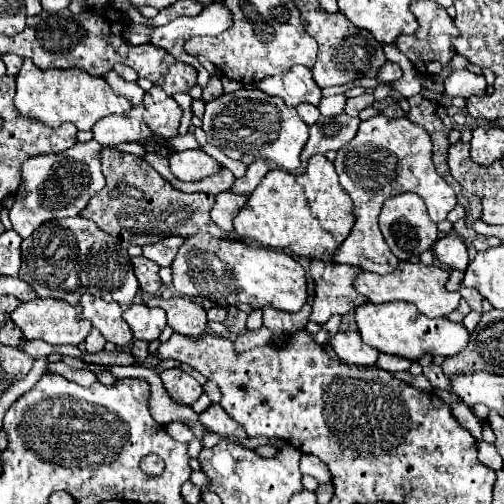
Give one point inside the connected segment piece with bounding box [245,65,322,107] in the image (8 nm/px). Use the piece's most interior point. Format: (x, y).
(297, 85)

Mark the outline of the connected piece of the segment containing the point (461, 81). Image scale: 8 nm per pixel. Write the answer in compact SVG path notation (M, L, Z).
M450 69L450 75L444 79L444 87L448 97L464 97L470 99L474 95L486 95L486 79L480 73L468 69Z

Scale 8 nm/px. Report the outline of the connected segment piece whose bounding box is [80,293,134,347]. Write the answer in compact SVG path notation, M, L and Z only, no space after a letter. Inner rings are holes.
M86 293L80 301L82 305L82 319L92 321L92 325L104 335L106 341L112 341L118 347L132 343L132 333L128 323L122 319L122 309L118 303L108 303L102 297L94 297Z

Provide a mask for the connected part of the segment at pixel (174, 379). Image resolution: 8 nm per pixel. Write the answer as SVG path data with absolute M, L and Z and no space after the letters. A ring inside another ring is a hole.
M164 369L158 375L176 403L192 405L202 395L202 385L182 369Z

